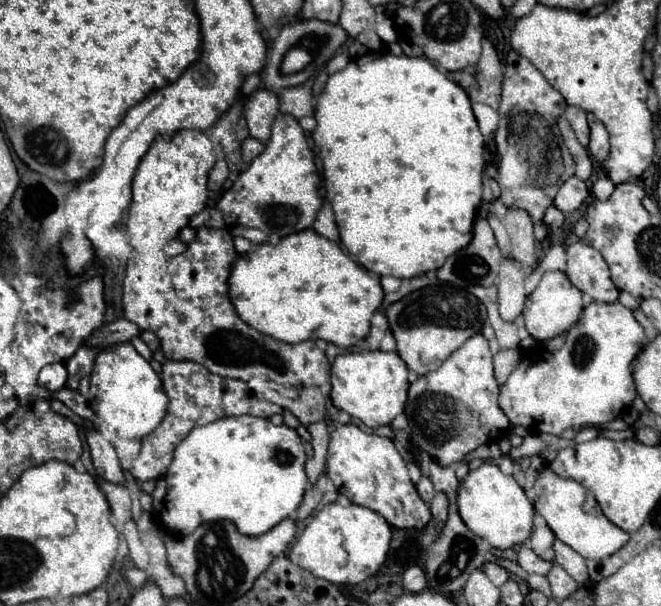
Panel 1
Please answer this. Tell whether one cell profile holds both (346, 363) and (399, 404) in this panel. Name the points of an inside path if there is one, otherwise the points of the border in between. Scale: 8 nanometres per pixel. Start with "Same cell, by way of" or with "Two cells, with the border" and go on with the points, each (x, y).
Same cell, by way of (349, 363)

